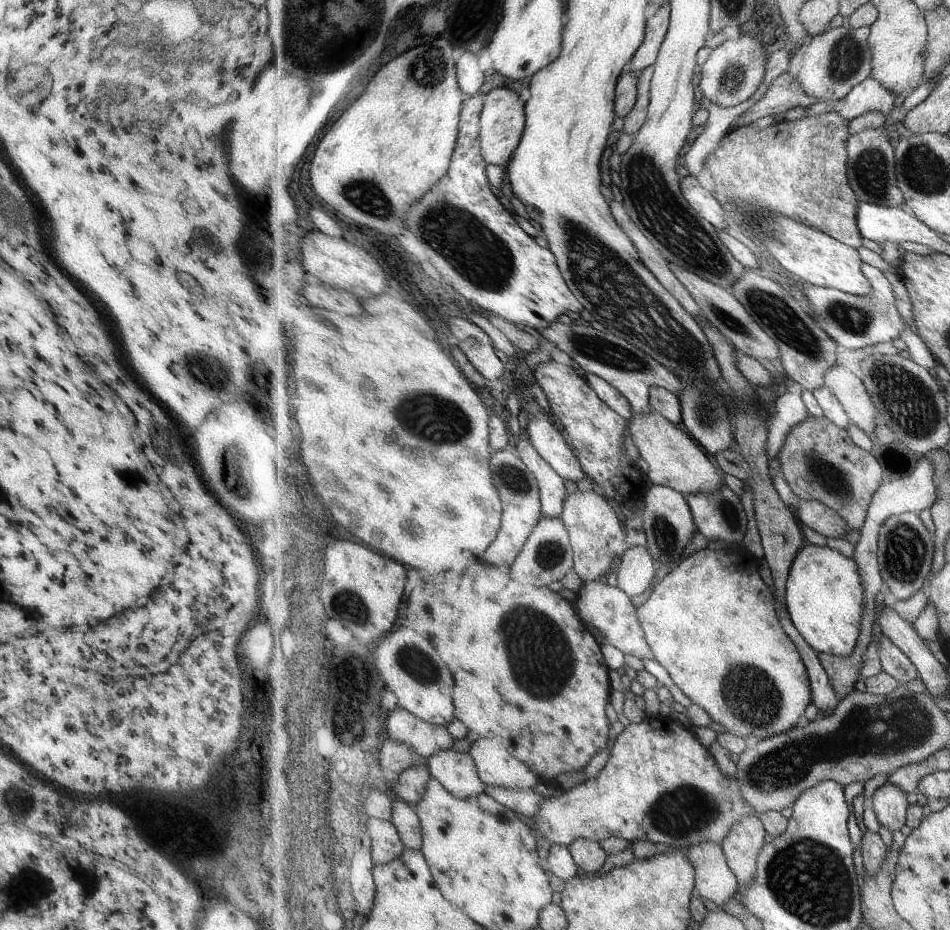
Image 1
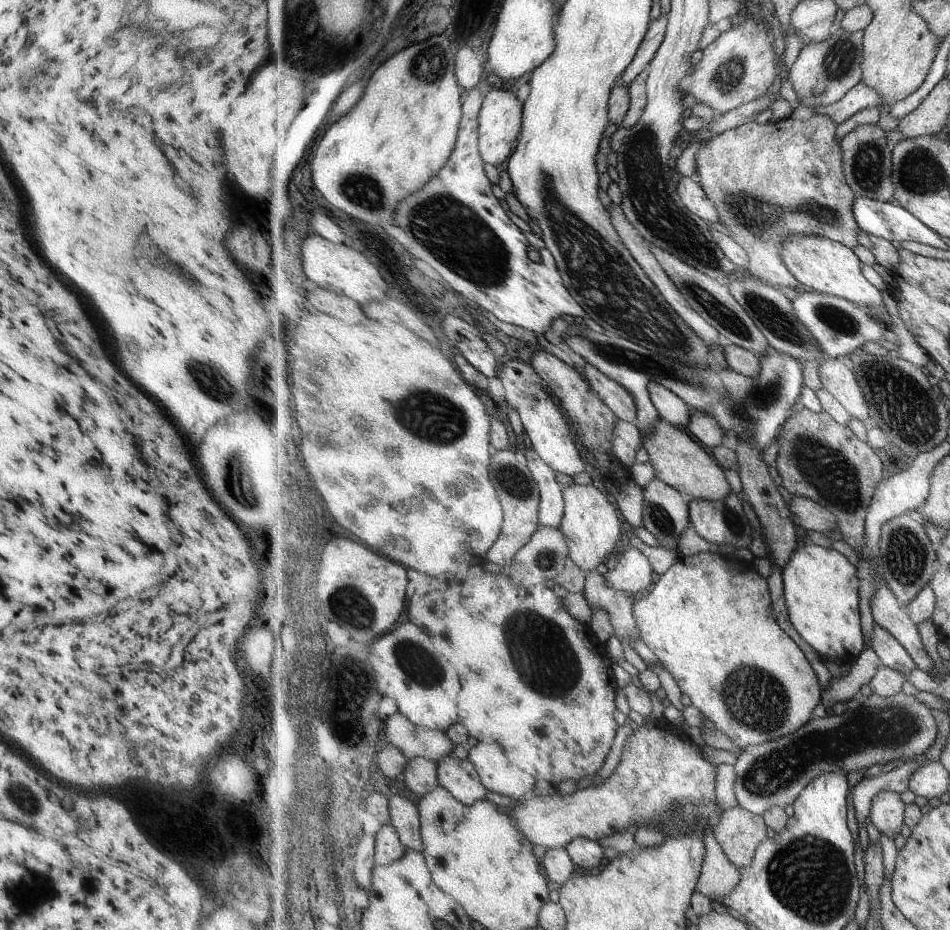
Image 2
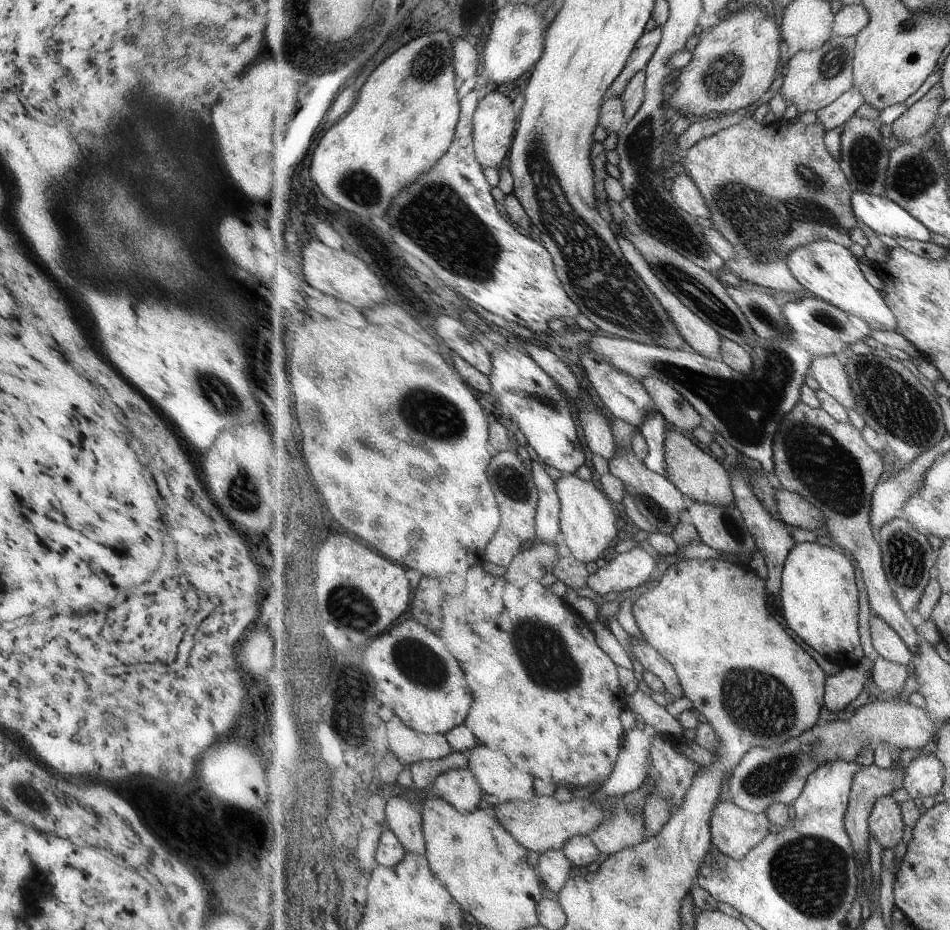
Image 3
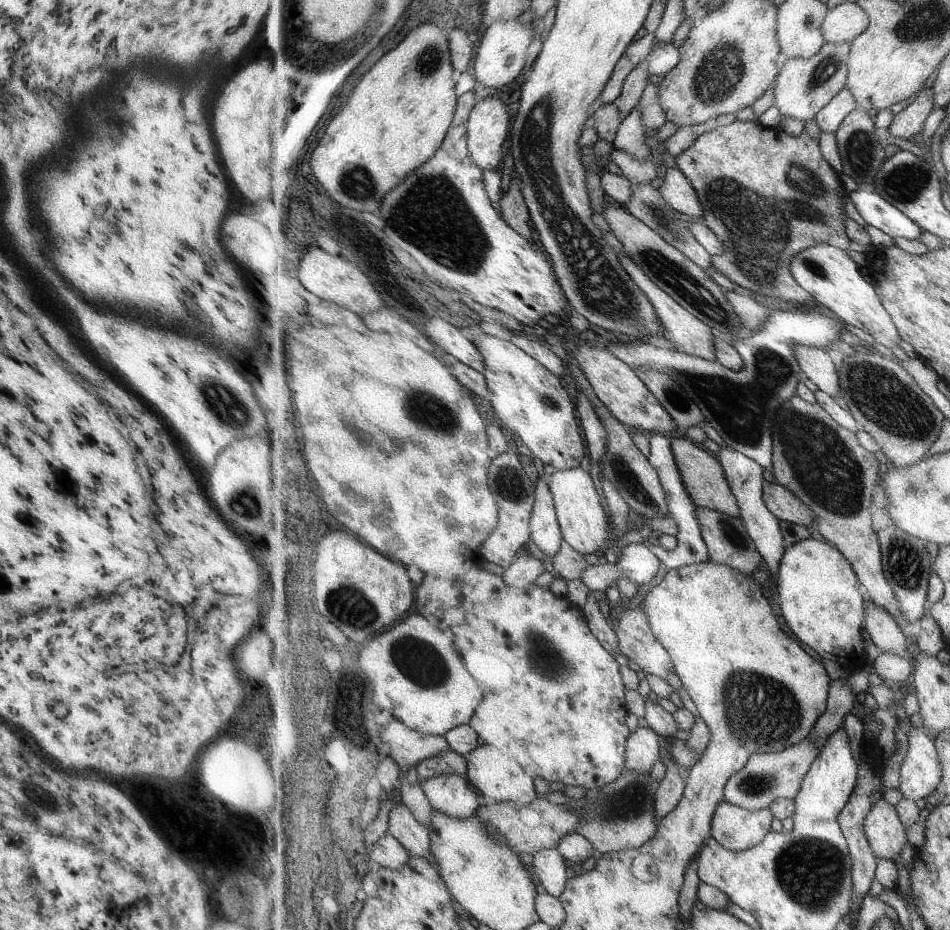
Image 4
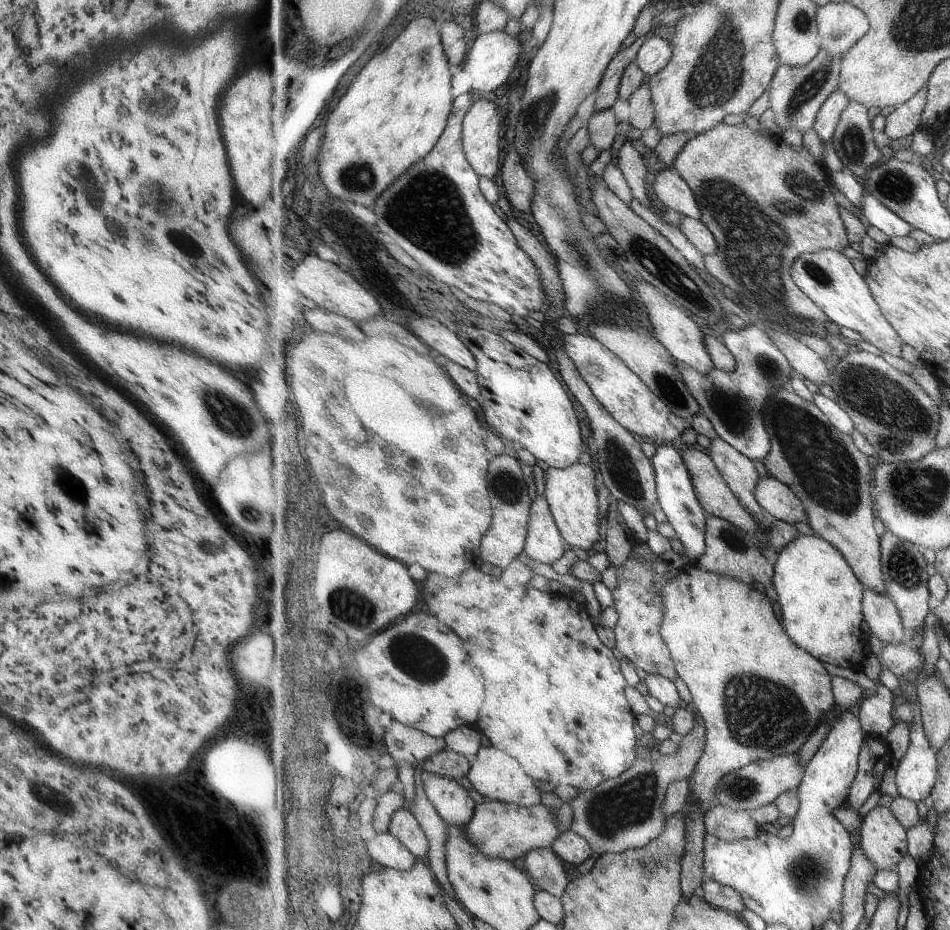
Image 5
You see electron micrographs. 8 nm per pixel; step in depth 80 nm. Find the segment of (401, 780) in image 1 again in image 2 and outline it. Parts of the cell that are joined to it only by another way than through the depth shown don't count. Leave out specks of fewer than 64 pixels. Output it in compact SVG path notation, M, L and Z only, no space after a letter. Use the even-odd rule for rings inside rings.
M423 757L411 759L406 764L405 786L416 796L424 797L439 785L438 762Z

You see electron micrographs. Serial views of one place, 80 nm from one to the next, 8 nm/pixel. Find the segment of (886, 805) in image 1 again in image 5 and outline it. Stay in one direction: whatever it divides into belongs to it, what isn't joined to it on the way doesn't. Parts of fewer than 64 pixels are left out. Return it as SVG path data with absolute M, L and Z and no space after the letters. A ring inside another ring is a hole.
M877 805L861 824L861 848L877 870L896 870L908 854L908 830L890 808Z

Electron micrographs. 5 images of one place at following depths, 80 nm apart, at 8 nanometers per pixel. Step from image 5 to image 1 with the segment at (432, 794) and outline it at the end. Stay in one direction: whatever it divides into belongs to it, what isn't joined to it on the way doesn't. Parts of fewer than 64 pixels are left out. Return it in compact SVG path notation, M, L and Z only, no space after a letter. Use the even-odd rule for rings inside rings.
M455 748L437 751L430 756L428 768L433 777L460 799L486 792L487 785L481 780L476 760L470 752L460 753Z

